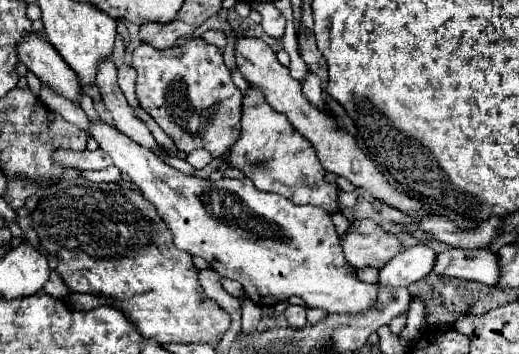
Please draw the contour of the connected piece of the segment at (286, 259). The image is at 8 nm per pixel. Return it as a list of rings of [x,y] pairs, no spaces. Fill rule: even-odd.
[[[102,118],[88,120],[88,136],[98,142],[98,146],[110,154],[112,162],[130,176],[130,180],[142,190],[146,200],[150,200],[166,226],[172,230],[176,248],[200,256],[210,262],[210,266],[220,272],[220,276],[238,280],[246,296],[258,306],[272,306],[284,302],[292,296],[302,298],[310,308],[322,308],[328,314],[362,314],[376,306],[378,284],[366,284],[358,278],[358,270],[346,262],[338,234],[326,210],[318,206],[298,206],[284,196],[258,190],[250,178],[232,180],[208,180],[198,176],[188,176],[158,160],[154,152],[142,148],[118,128],[110,126]]]

